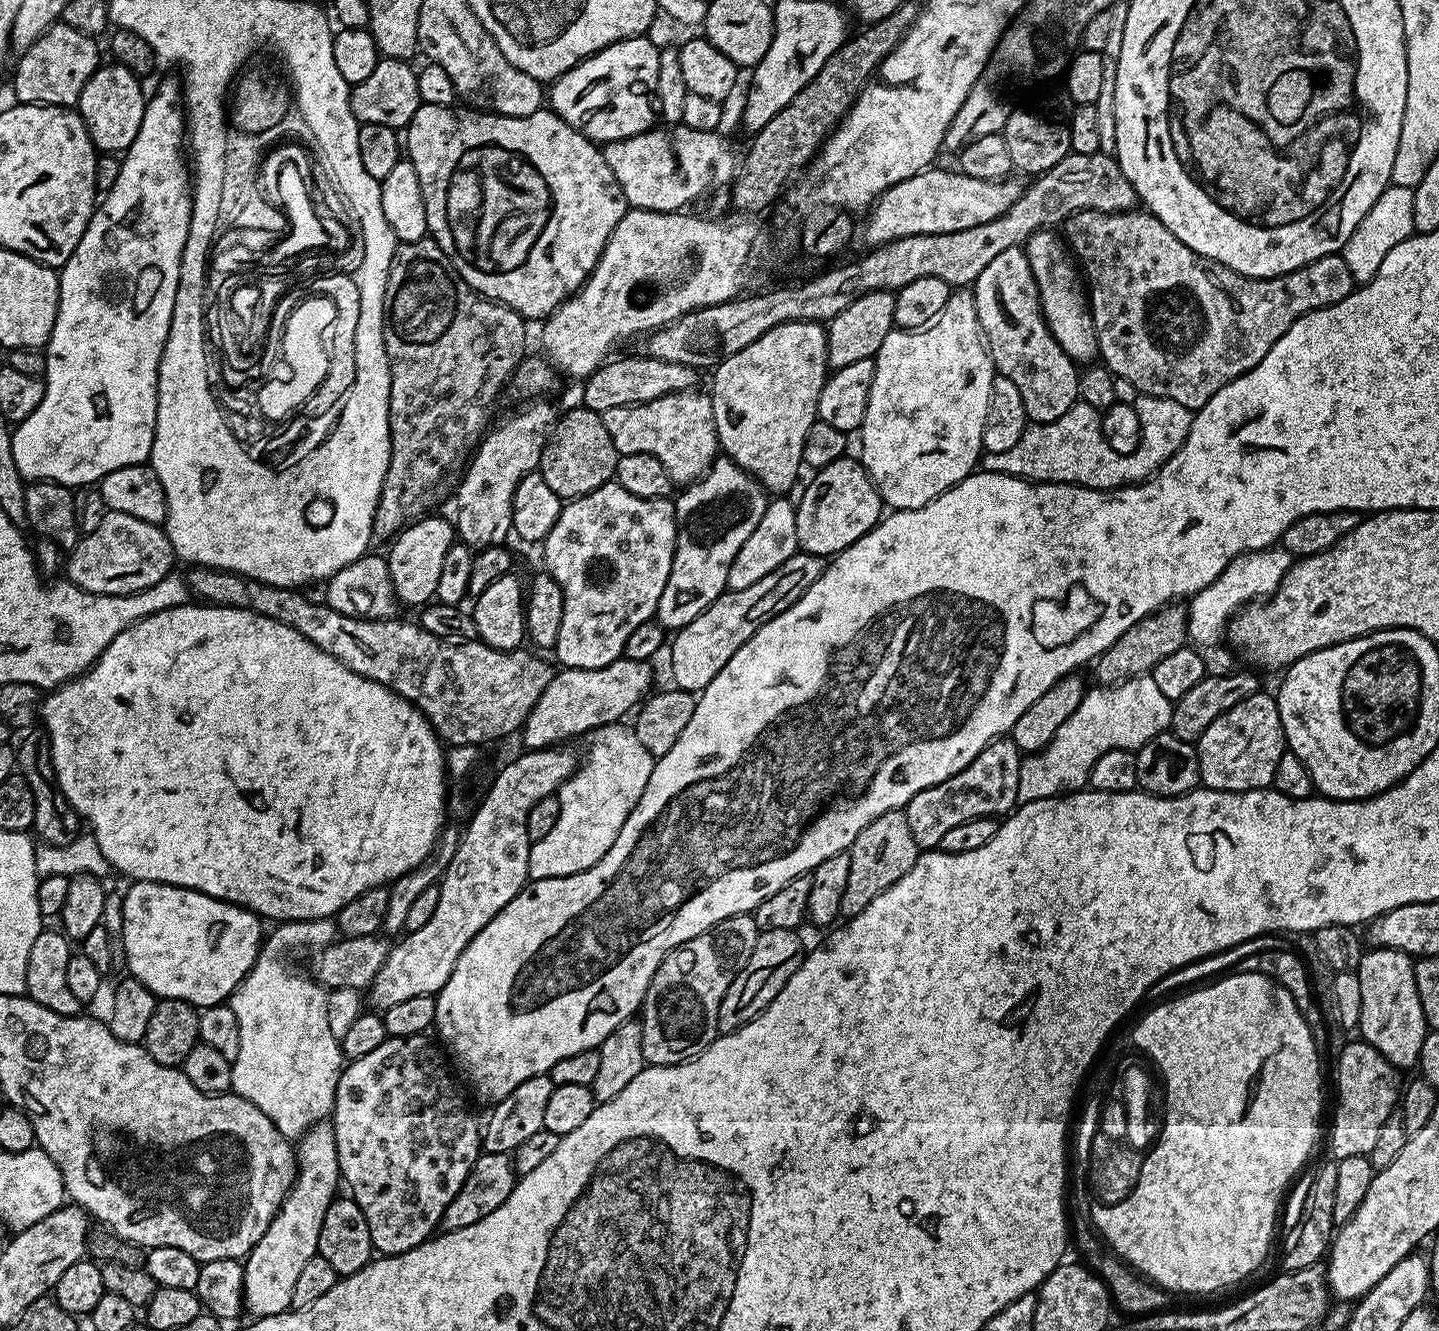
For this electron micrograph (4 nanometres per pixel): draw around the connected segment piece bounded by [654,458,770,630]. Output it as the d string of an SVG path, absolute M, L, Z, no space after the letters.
M717 458L712 467L690 485L683 489L680 497L675 497L676 505L676 549L674 562L670 566L670 578L666 578L666 590L662 590L662 598L658 598L656 623L666 630L679 630L698 614L702 614L728 587L730 562L734 562L734 554L742 550L742 542L750 538L754 526L762 522L762 514L766 514L769 493L760 487L760 483L746 470L742 470L730 459Z

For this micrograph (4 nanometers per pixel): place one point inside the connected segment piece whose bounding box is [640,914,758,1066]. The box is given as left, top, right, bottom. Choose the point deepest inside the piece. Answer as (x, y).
(680, 1010)

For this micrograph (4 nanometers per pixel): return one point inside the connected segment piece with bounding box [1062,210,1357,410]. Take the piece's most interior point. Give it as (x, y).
(1179, 325)

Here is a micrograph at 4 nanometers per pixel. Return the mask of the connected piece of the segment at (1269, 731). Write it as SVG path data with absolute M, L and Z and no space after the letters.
M1261 690L1250 698L1238 702L1238 706L1230 706L1226 714L1214 718L1210 726L1206 726L1206 734L1195 743L1198 762L1200 763L1200 783L1203 787L1212 788L1216 792L1258 792L1272 788L1274 770L1278 766L1278 758L1286 751L1286 741L1282 730L1282 718L1278 714L1275 695Z

